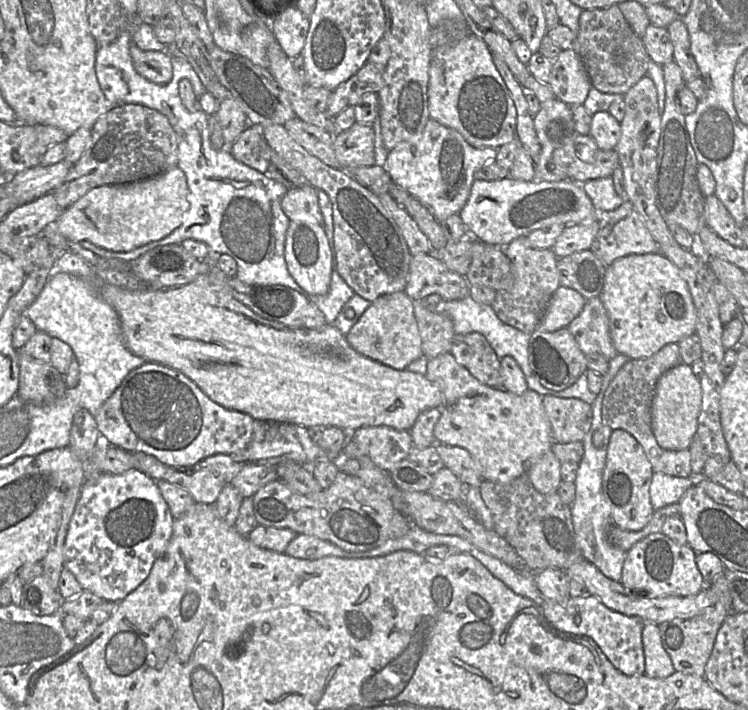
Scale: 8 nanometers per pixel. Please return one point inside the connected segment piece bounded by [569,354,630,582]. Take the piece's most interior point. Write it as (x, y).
(591, 514)

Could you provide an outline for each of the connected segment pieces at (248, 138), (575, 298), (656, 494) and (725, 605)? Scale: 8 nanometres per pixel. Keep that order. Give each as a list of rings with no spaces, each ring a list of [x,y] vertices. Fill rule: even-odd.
[[[248,124],[227,149],[237,161],[262,174],[268,174],[270,146],[264,138],[262,128]]]
[[[560,286],[552,295],[537,330],[555,332],[567,328],[582,312],[586,300],[576,290]]]
[[[654,472],[650,485],[650,500],[654,511],[678,503],[684,493],[697,482],[707,479],[704,475],[681,478]]]
[[[723,573],[706,585],[709,585],[717,594],[715,604],[692,618],[673,619],[658,625],[662,645],[671,659],[675,671],[698,677],[704,677],[705,666],[711,655],[716,635],[725,618],[732,613],[731,596]]]

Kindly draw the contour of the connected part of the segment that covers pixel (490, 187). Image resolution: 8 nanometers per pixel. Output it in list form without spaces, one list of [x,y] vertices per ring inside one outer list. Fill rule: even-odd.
[[[508,176],[494,181],[474,180],[469,198],[458,215],[475,239],[485,244],[505,247],[519,237],[526,237],[552,224],[598,222],[601,226],[607,226],[626,218],[633,211],[633,204],[628,199],[615,210],[597,210],[582,184],[571,180],[522,181]]]

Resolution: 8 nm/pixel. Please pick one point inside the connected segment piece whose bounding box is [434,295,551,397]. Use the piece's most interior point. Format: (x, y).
(467, 315)

